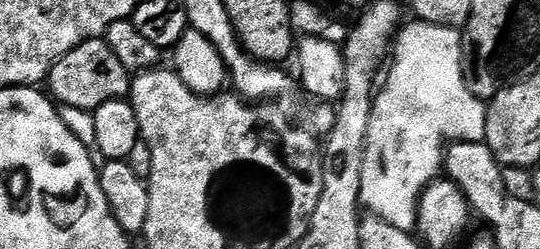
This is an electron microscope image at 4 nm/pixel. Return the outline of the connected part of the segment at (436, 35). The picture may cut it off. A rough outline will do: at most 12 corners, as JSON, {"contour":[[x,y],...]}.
{"contour":[[397,32],[361,206],[413,232],[447,144],[483,142],[461,34]]}

